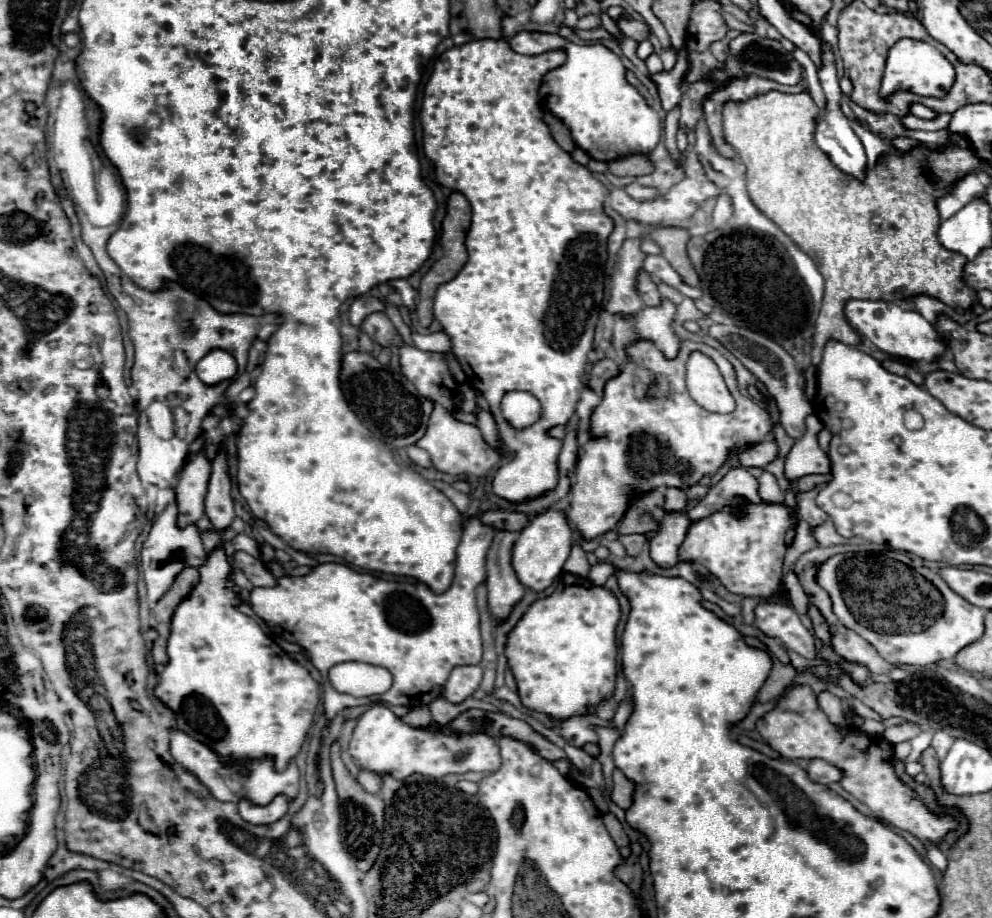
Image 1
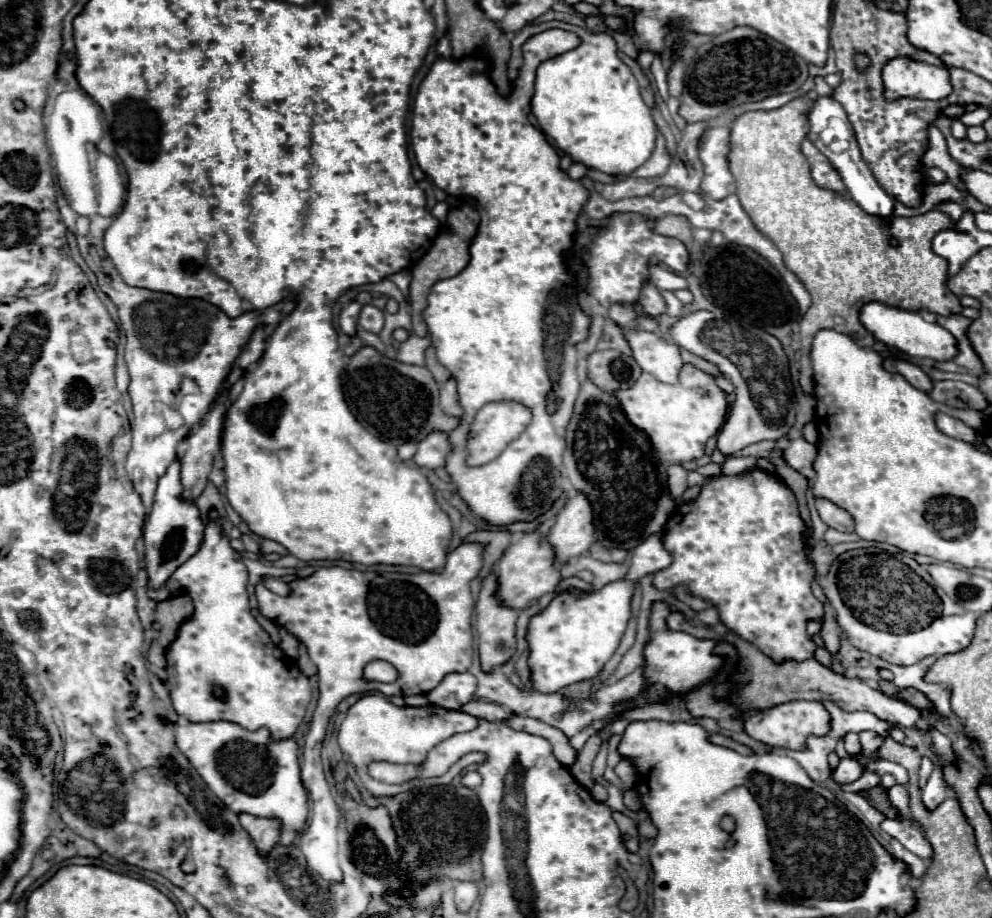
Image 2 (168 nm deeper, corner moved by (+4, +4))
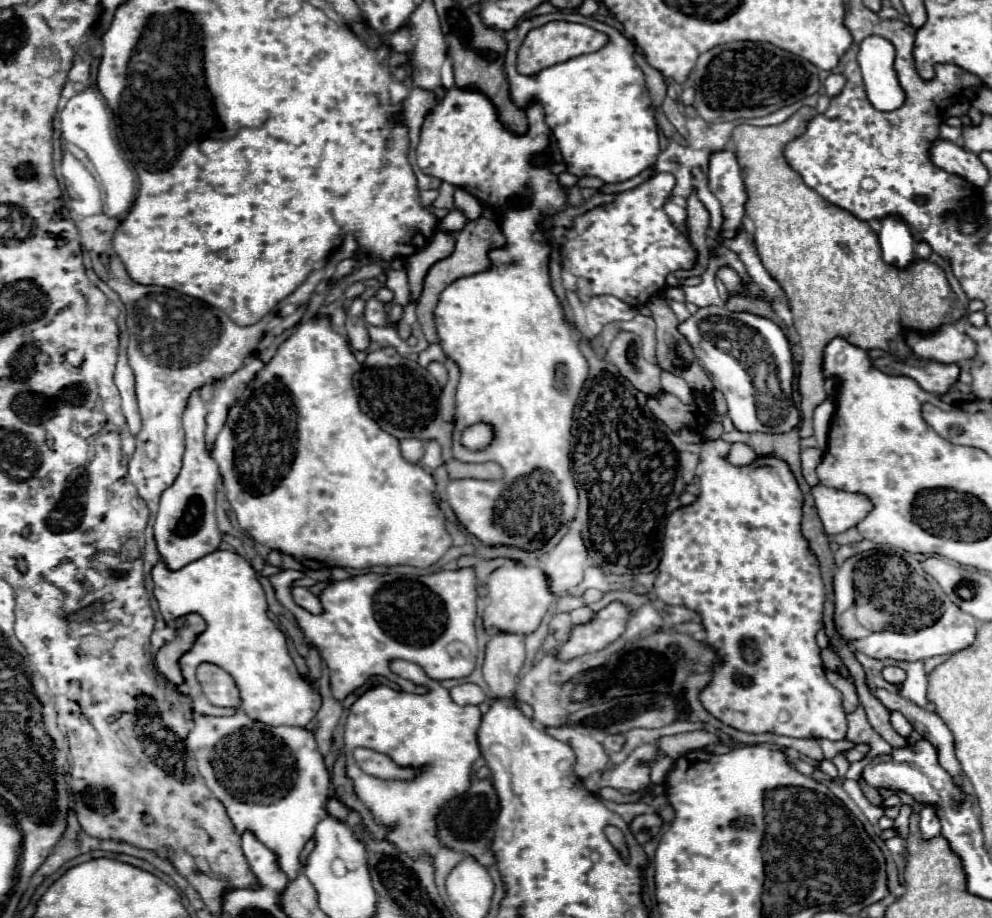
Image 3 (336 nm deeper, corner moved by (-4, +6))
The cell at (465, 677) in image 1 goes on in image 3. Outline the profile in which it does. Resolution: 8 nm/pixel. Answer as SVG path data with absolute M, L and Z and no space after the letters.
M458 684L458 686L450 688L450 698L460 706L462 704L480 704L486 700L482 688L476 684Z

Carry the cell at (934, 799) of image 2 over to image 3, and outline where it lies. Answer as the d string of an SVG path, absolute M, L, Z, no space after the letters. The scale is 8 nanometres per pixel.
M924 806L920 810L920 830L922 830L924 838L934 838L940 834L938 814L934 814L934 810L930 810L930 806Z

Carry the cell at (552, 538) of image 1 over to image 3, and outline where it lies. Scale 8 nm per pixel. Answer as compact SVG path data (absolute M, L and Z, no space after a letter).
M506 562L488 578L488 606L484 612L484 624L498 632L530 634L538 628L552 600L554 594L550 594L550 582L546 582L546 574L538 566Z

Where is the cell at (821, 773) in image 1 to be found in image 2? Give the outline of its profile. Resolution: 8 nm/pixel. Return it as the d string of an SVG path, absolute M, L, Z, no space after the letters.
M840 760L840 766L832 772L832 778L840 784L848 784L848 782L854 782L862 776L862 768L858 764L858 760Z

